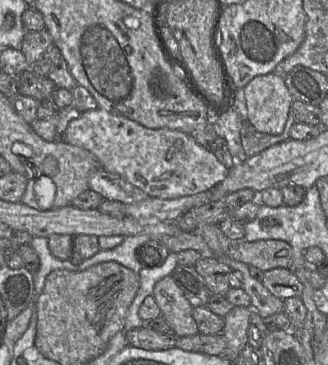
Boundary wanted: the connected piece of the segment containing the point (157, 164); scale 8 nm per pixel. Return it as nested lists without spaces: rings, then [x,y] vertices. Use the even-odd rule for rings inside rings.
[[[101,108],[85,111],[80,118],[72,120],[66,129],[64,141],[88,150],[98,159],[103,170],[123,177],[150,197],[159,199],[177,199],[208,191],[222,182],[229,171],[212,152],[197,144],[191,135],[168,128],[149,129]]]

